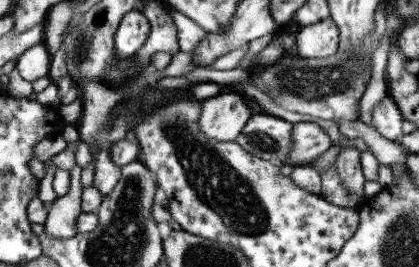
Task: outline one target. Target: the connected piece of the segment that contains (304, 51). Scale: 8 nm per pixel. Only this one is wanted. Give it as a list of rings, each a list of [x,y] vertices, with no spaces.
[[[328,16],[326,21],[302,26],[296,36],[297,49],[293,54],[300,58],[316,60],[333,56],[339,51],[339,30]]]

